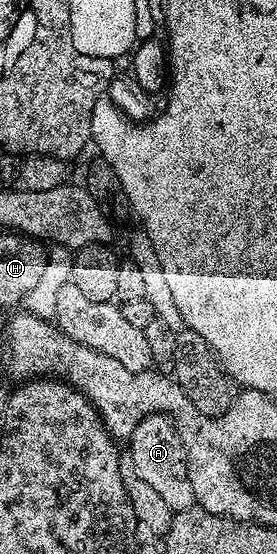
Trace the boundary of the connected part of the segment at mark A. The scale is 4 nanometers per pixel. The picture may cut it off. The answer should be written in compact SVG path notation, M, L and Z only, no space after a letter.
M162 412L146 416L137 426L137 430L133 430L129 451L134 464L137 465L137 474L141 474L142 480L149 482L153 490L157 490L158 496L171 507L172 512L180 512L195 504L191 471L187 468L187 455L170 416Z

